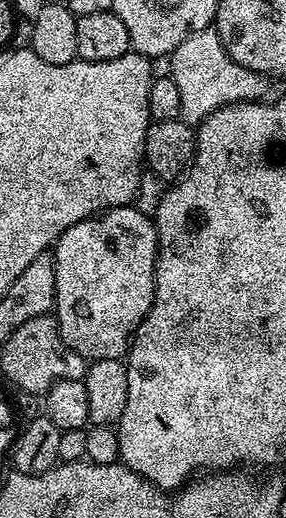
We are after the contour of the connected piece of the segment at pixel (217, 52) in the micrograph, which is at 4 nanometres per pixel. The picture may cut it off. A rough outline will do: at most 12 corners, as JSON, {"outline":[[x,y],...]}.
{"outline":[[213,26],[168,57],[180,118],[253,103],[267,80],[234,61]]}

